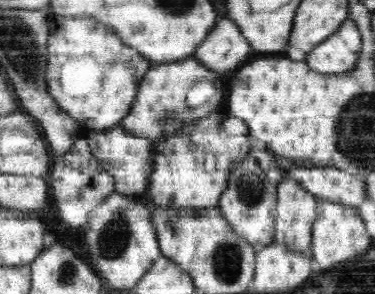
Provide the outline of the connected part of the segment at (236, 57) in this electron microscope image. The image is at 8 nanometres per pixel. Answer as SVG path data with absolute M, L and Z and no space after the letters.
M221 17L209 35L198 45L192 57L213 71L235 71L253 52L241 28Z

